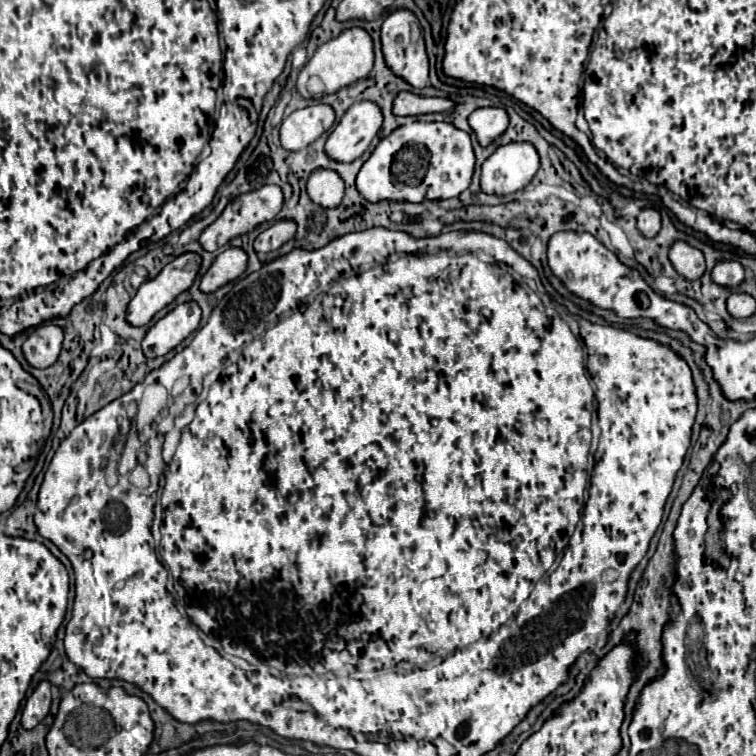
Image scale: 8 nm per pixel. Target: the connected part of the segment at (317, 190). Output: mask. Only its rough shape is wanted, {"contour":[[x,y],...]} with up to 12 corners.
{"contour":[[315,168],[309,198],[323,208],[339,206],[345,188],[335,170]]}

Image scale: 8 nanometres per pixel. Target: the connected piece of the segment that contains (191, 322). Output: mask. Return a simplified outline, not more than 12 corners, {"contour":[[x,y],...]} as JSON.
{"contour":[[195,300],[177,304],[143,338],[147,358],[165,356],[201,320]]}

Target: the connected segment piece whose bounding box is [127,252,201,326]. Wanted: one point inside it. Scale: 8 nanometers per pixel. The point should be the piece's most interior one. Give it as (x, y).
(176, 277)

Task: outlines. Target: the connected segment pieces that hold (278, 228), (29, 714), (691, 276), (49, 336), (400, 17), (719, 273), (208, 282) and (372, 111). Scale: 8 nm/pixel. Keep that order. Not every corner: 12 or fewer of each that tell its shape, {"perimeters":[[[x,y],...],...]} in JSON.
{"perimeters":[[[279,220],[255,238],[255,252],[271,252],[295,236],[293,220]],[[41,680],[25,702],[23,728],[49,714],[51,684]],[[683,240],[671,244],[669,260],[687,280],[705,272],[703,252]],[[41,324],[23,342],[31,366],[57,360],[63,328]],[[411,10],[381,26],[387,66],[411,86],[429,80],[423,40],[413,38]],[[721,260],[711,270],[719,286],[735,288],[745,268],[735,260]],[[243,248],[223,250],[201,278],[203,292],[215,292],[247,268]],[[351,104],[329,134],[325,152],[353,162],[377,136],[381,108]]]}

